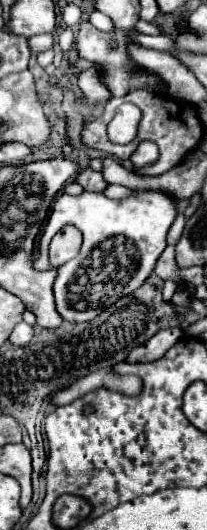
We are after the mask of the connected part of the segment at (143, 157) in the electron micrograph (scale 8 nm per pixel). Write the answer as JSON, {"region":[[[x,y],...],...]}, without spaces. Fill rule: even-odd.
{"region":[[[143,140],[143,142],[137,146],[137,150],[133,152],[133,156],[131,156],[133,168],[137,170],[137,168],[143,168],[143,166],[147,166],[147,164],[153,164],[153,162],[157,160],[157,154],[159,154],[157,146],[155,146],[151,140]]]}

